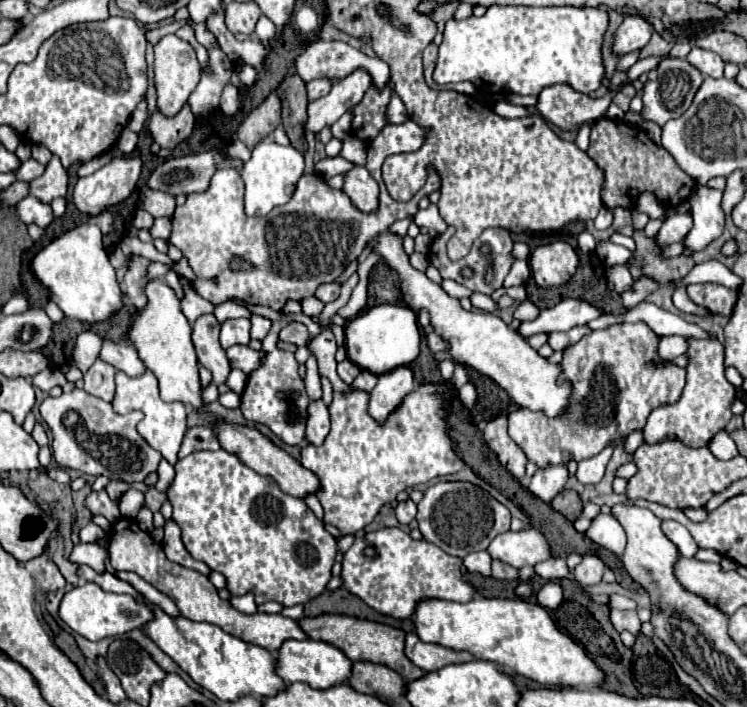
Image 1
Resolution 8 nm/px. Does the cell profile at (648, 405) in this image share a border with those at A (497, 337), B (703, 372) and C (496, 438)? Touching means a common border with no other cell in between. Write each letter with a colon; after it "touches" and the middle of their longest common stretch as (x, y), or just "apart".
A: touches (567, 400)
B: touches (668, 404)
C: touches (514, 440)

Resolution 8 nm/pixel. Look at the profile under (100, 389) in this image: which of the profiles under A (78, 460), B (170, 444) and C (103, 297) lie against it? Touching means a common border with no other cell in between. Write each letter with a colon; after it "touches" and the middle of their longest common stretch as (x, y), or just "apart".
A: touches (96, 396)
B: touches (115, 386)
C: apart

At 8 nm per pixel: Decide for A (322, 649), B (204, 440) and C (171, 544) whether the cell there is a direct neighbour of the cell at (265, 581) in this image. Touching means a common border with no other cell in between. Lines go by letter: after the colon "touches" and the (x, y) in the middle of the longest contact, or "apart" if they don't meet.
A: apart
B: touches (199, 450)
C: touches (186, 548)

